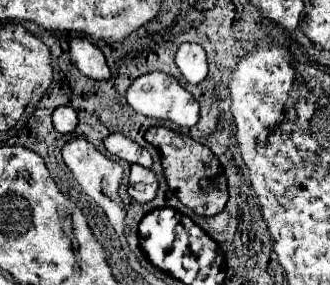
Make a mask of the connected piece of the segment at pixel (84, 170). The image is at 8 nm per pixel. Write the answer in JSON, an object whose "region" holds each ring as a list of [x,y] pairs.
{"region":[[[76,137],[72,141],[68,141],[64,147],[62,147],[62,157],[64,157],[64,163],[66,167],[72,171],[72,175],[76,177],[76,181],[80,183],[80,187],[84,189],[84,193],[88,193],[102,209],[104,213],[108,215],[112,227],[116,229],[116,233],[122,237],[124,241],[124,205],[122,205],[122,199],[118,197],[118,187],[120,187],[120,181],[122,181],[122,175],[124,175],[124,169],[120,167],[120,163],[116,163],[114,159],[102,155],[92,143],[88,143],[84,137]]]}

